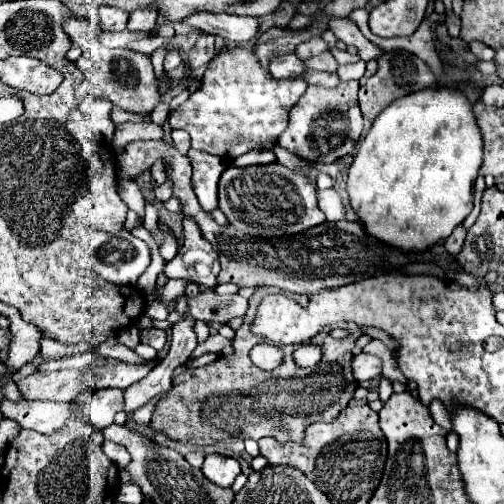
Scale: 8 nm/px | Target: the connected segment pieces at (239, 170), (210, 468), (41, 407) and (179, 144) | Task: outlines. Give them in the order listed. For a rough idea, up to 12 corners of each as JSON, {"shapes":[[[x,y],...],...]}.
{"shapes":[[[279,163],[227,167],[219,209],[253,237],[325,221],[317,189]],[[207,455],[201,471],[223,489],[241,473],[233,457]],[[11,403],[3,417],[23,429],[49,435],[59,431],[75,403]],[[173,129],[171,137],[177,151],[185,155],[191,137],[185,129]]]}

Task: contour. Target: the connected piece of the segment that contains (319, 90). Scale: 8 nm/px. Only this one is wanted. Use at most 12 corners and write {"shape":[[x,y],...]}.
{"shape":[[359,81],[309,85],[279,145],[325,163],[363,131]]}

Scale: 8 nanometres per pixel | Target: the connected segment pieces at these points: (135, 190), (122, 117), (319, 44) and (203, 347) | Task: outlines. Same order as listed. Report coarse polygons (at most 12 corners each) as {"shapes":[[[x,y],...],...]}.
{"shapes":[[[119,179],[117,193],[143,221],[145,201],[137,183]],[[113,106],[111,119],[115,124],[147,121],[141,115]],[[319,37],[297,47],[297,57],[307,59],[327,51],[327,43]],[[211,335],[193,353],[197,359],[205,353],[221,353],[223,347],[231,345],[225,337]]]}

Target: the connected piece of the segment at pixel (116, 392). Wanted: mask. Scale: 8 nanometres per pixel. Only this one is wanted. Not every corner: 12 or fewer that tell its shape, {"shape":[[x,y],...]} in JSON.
{"shape":[[97,389],[83,417],[105,429],[121,411],[121,389]]}

